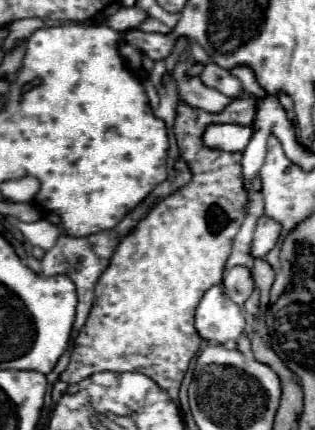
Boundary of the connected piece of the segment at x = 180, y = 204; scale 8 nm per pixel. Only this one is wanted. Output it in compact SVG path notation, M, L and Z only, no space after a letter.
M235 67L231 71L243 83L243 97L233 99L223 113L207 113L201 109L193 109L185 103L179 103L177 119L175 119L175 139L179 153L185 161L193 161L193 177L191 181L177 189L167 199L159 201L151 213L127 235L121 239L113 253L113 261L103 271L97 281L95 303L89 311L89 317L79 331L73 351L71 363L59 375L59 381L53 385L51 399L57 403L65 389L81 379L97 373L97 371L139 371L163 387L173 401L179 401L179 387L183 375L189 367L189 361L195 357L201 345L201 337L195 329L195 309L205 295L205 291L223 279L225 261L231 253L231 241L237 235L243 219L245 219L245 203L247 191L243 189L243 175L241 175L241 153L227 153L221 149L209 149L203 145L203 133L209 125L217 123L237 123L237 125L251 125L255 119L255 101L253 97L267 95L249 67Z

